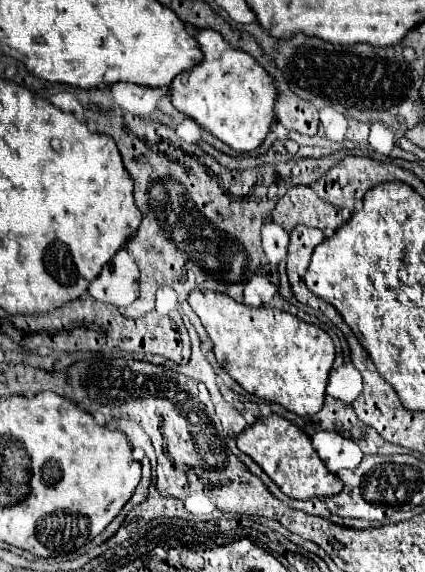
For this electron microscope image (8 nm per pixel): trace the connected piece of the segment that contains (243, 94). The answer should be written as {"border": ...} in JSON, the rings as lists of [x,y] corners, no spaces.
{"border":[[[213,29],[197,31],[195,39],[205,59],[197,67],[175,77],[171,85],[173,105],[231,149],[239,153],[255,151],[275,123],[275,79],[249,53],[229,45]]]}

